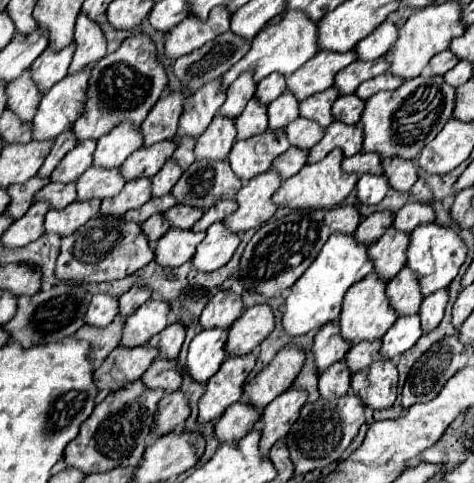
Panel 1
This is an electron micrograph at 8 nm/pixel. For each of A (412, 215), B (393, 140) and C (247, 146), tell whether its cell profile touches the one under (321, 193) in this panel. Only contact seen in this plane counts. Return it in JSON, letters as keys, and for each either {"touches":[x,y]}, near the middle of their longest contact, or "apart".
{"A":"apart","B":"apart","C":"apart"}

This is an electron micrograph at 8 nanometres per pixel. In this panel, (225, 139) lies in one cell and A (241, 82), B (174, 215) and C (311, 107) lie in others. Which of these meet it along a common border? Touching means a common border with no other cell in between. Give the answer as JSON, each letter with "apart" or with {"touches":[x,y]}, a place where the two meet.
{"A":{"touches":[225,117]},"B":"apart","C":"apart"}

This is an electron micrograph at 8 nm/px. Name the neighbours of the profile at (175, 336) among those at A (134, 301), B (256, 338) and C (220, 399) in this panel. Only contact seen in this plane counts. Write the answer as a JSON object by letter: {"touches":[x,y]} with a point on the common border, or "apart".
{"A":"apart","B":"apart","C":"apart"}

